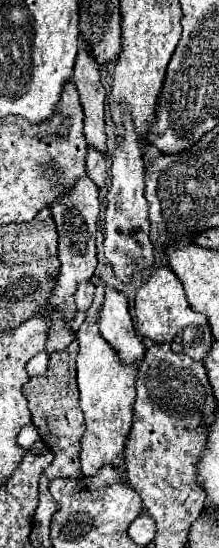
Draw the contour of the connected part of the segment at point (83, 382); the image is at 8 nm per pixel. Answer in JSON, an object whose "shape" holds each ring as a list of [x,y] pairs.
{"shape":[[[97,279],[95,283],[95,299],[87,311],[87,317],[79,331],[75,333],[79,341],[77,355],[77,385],[81,393],[81,409],[85,413],[85,435],[81,439],[81,467],[83,475],[95,475],[97,469],[105,463],[113,463],[123,469],[123,447],[133,423],[133,403],[135,403],[135,375],[137,369],[133,365],[121,365],[115,351],[99,333],[99,317],[103,309],[103,293],[105,283]]]}

